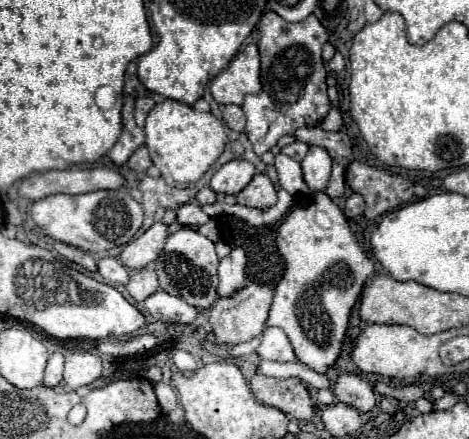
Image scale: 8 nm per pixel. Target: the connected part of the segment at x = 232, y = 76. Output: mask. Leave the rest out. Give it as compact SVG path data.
M256 45L242 47L236 59L210 83L210 93L220 105L242 105L246 95L260 89L260 55Z

